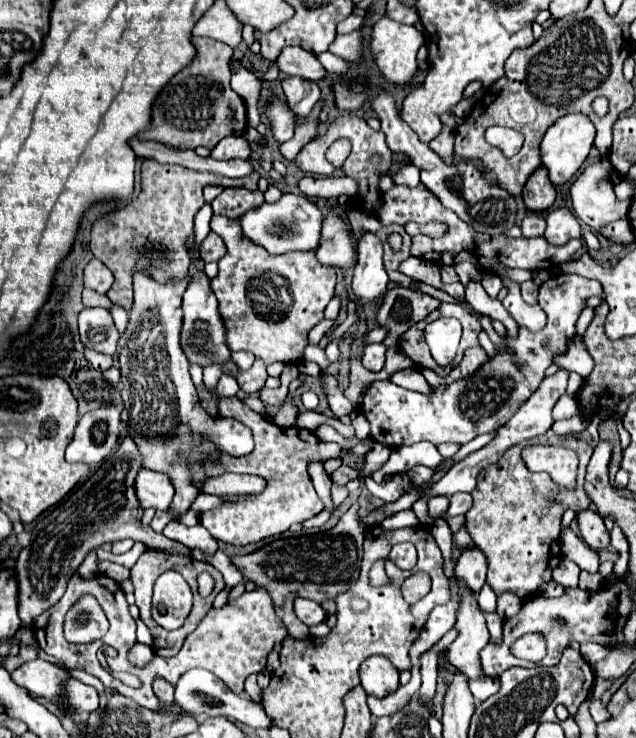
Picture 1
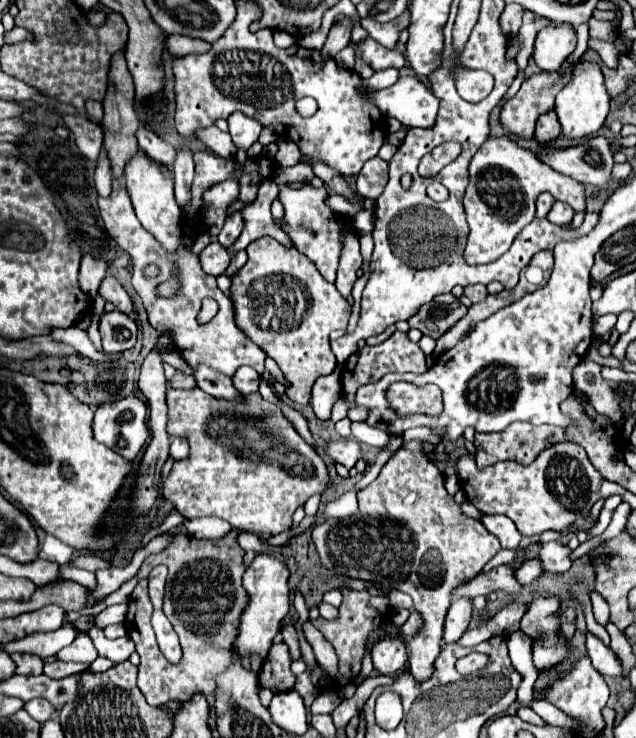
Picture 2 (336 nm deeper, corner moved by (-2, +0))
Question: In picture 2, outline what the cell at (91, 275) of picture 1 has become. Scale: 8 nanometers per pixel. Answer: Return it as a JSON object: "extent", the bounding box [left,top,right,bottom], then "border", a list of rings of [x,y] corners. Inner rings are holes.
{"extent":[99,276,133,314],"border":[[[107,276],[101,282],[101,288],[99,290],[101,290],[101,296],[107,302],[113,302],[119,312],[123,312],[123,314],[131,314],[133,312],[133,302],[131,302],[129,294],[125,292],[125,288],[121,286],[121,282],[115,276]]]}

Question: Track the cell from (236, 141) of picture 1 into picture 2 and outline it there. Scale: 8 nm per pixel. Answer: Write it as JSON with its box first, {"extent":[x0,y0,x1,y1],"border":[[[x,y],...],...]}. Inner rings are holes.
{"extent":[227,112,263,150],"border":[[[233,112],[227,118],[227,122],[229,122],[229,134],[231,134],[235,146],[241,146],[245,150],[259,138],[259,132],[263,128],[255,118],[245,116],[243,112]]]}

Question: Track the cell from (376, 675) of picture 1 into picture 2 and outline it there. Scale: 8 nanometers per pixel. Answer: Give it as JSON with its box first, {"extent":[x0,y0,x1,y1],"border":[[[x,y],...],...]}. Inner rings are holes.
{"extent":[371,636,407,676],"border":[[[387,636],[377,640],[371,654],[373,654],[375,670],[379,670],[385,676],[397,674],[407,662],[405,640],[399,636]]]}

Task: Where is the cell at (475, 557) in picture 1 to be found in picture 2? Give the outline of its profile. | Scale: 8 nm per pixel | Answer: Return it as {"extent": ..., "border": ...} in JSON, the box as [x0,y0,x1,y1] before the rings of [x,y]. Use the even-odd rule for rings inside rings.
{"extent":[443,598,473,644],"border":[[[459,598],[457,602],[451,602],[449,612],[445,616],[445,626],[443,626],[445,644],[457,642],[465,634],[469,622],[471,622],[471,614],[473,614],[471,598]]]}

